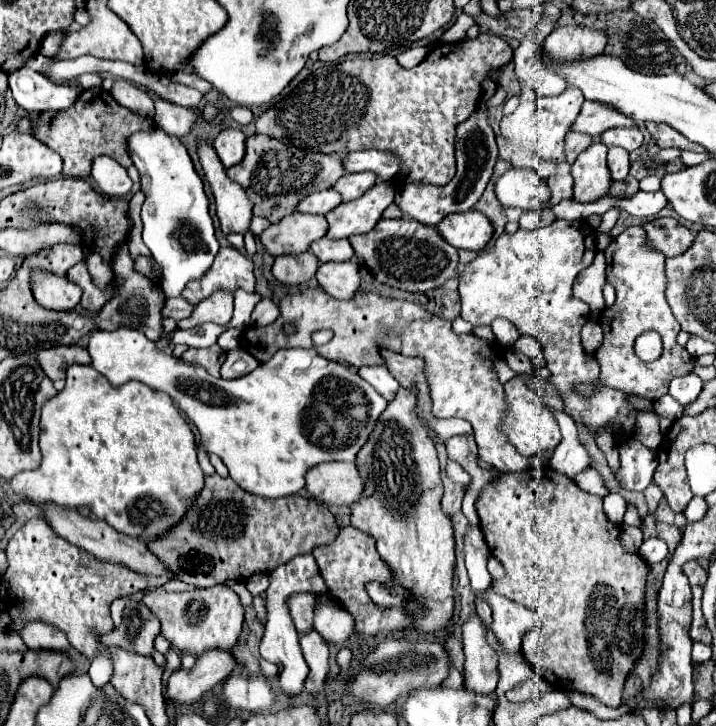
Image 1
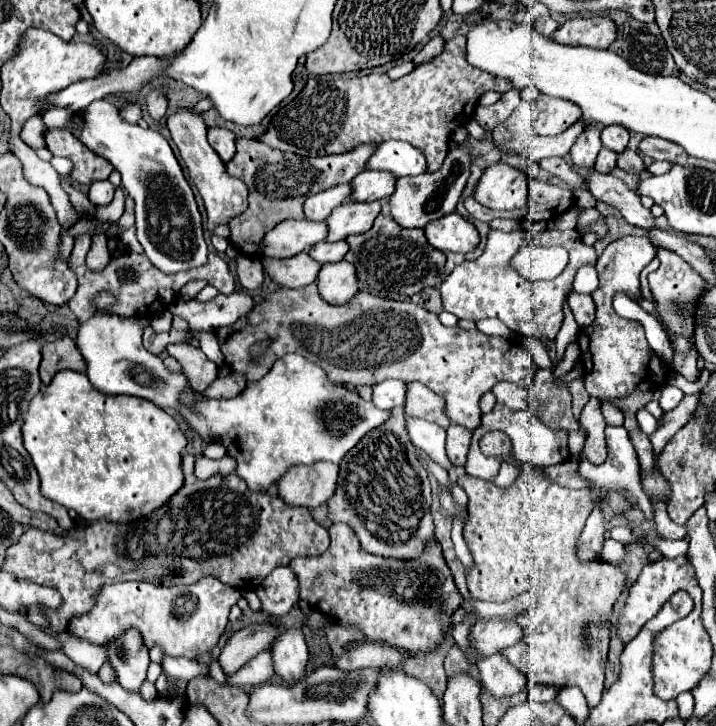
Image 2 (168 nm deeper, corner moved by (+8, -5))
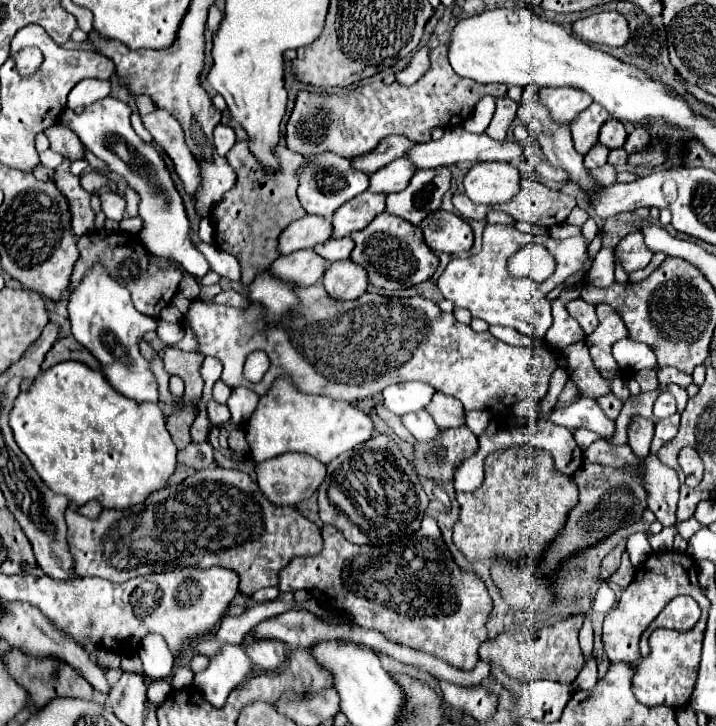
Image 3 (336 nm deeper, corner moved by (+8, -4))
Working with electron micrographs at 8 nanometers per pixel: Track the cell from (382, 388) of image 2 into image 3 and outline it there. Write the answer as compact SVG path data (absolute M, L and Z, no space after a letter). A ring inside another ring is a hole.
M410 381L410 383L396 383L384 389L384 407L396 415L414 413L428 405L436 389L432 385L426 385L422 381Z

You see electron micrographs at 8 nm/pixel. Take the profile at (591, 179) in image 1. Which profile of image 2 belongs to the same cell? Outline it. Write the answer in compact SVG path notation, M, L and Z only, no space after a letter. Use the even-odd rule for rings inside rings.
M590 124L590 126L586 128L586 132L576 140L576 144L574 144L572 150L570 150L572 164L574 164L578 170L592 170L600 148L602 148L600 128L598 128L596 124Z

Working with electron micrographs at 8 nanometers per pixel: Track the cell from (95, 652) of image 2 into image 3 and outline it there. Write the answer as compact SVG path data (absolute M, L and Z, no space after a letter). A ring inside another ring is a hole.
M98 649L96 655L92 655L92 659L98 661L100 667L102 667L102 665L108 667L108 671L110 671L110 669L120 669L120 655L116 655L116 653L112 653L112 651Z

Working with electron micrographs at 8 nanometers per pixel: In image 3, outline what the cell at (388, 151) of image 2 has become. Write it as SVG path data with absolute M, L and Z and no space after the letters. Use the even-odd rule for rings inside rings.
M462 127L448 129L442 139L438 141L428 141L428 143L418 143L414 145L408 153L408 159L418 167L418 169L434 169L434 167L450 167L454 163L480 163L480 161L518 161L522 157L522 145L510 143L510 141L494 141L486 133L476 135L468 133Z

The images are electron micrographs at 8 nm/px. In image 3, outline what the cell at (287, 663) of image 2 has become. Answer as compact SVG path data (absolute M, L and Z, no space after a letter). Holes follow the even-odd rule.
M246 633L240 647L260 671L276 671L286 661L284 643L274 639L258 639Z

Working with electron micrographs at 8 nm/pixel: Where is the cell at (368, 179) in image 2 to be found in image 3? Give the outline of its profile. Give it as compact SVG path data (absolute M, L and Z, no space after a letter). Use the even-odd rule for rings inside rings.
M400 157L392 163L388 163L386 167L378 169L376 173L370 175L370 191L374 193L394 193L394 191L402 191L408 181L412 179L416 167L408 161L408 157Z

